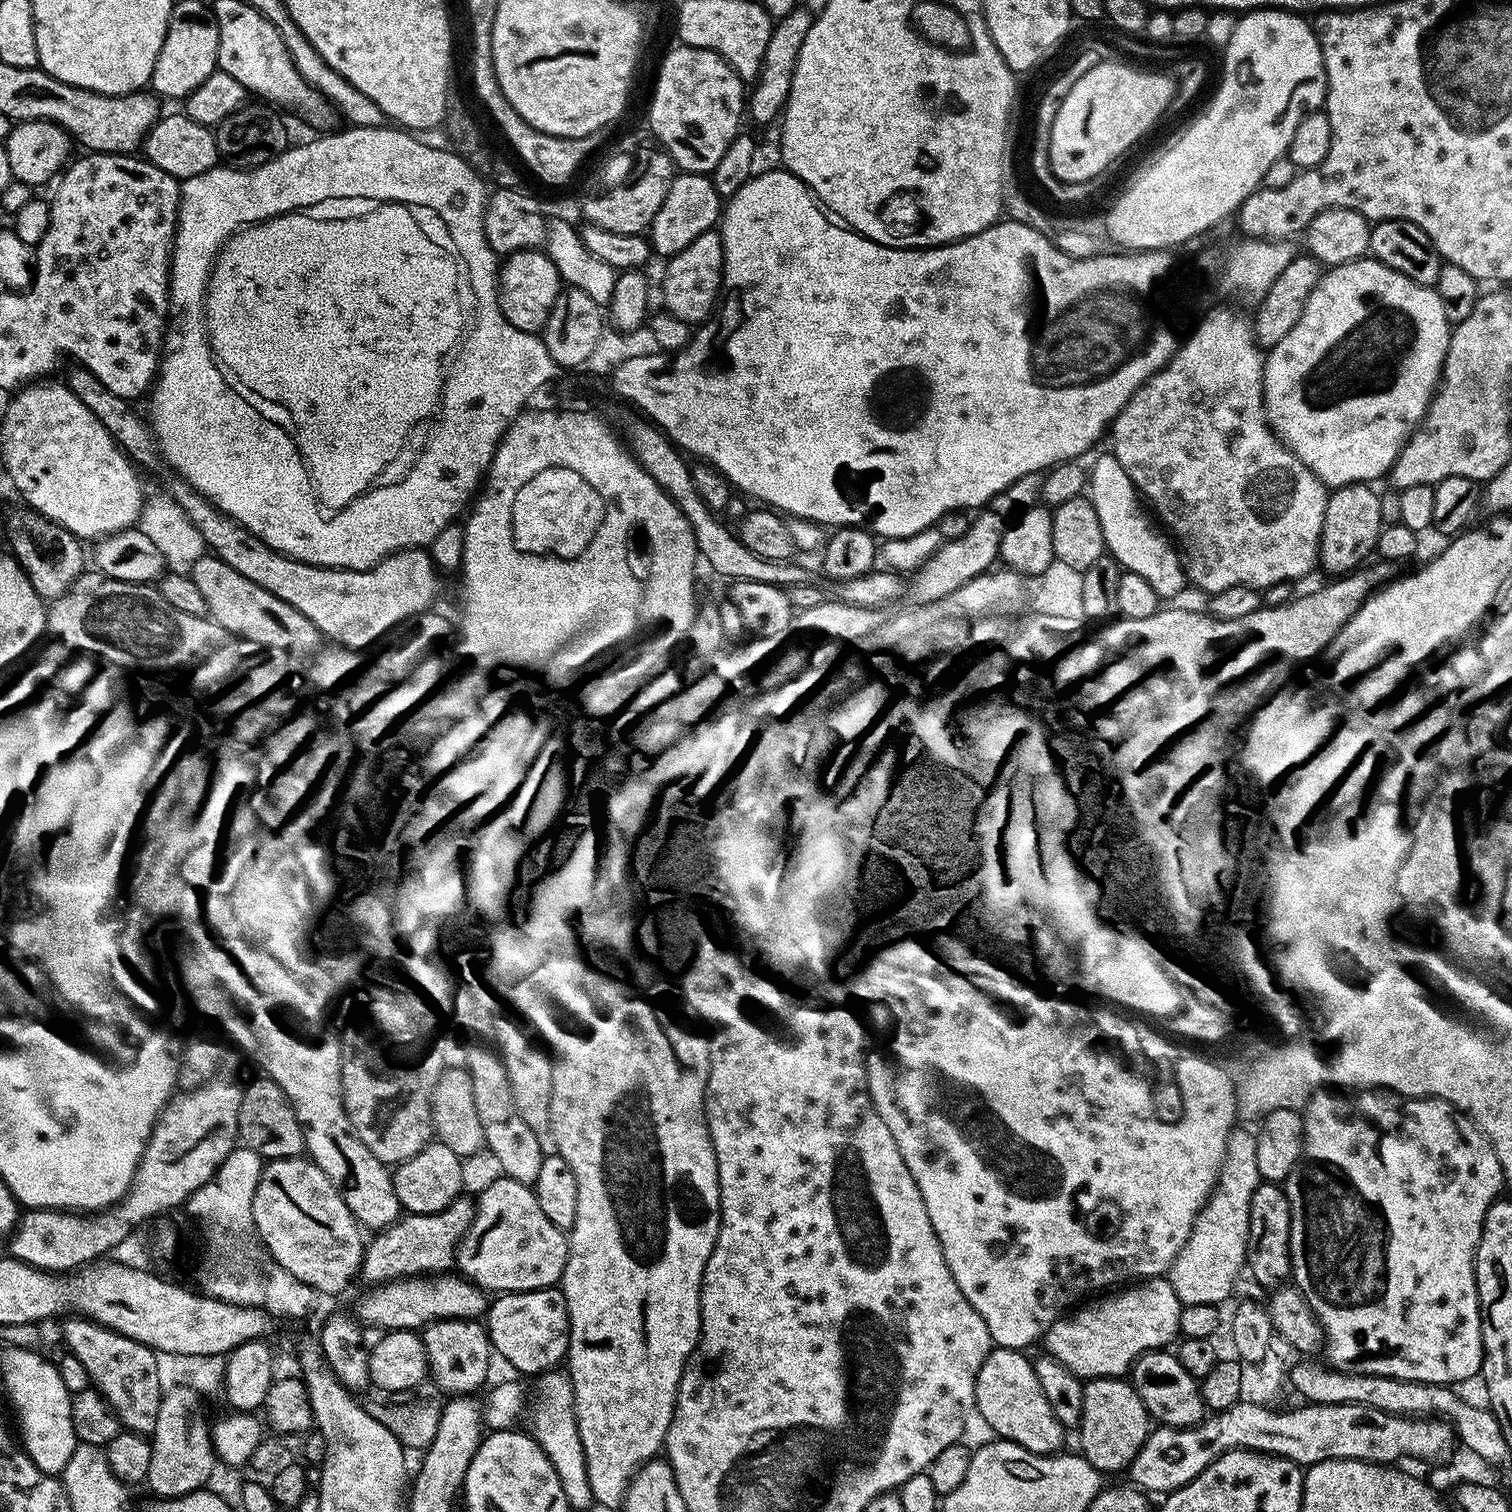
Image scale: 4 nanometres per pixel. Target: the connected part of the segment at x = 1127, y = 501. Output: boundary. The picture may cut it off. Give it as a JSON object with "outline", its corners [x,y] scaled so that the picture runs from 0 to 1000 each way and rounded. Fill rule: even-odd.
{"outline":[[[731,300],[723,306],[722,311],[721,310],[719,313],[718,328],[726,338],[732,367],[743,378],[749,378],[753,380],[753,382],[757,382],[763,390],[763,393],[769,396],[779,394],[783,386],[784,387],[781,366],[776,362],[773,355],[767,349],[765,350],[759,345],[759,340],[754,337],[755,329],[747,319],[745,311],[742,311],[738,302]]]}

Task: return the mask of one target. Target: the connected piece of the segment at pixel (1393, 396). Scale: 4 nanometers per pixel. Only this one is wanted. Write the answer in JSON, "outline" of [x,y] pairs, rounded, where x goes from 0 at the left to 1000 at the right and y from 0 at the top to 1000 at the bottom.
{"outline":[[[909,171],[879,177],[870,187],[870,191],[866,194],[861,205],[861,210],[858,210],[856,218],[853,218],[853,221],[851,221],[851,224],[848,224],[848,226],[845,226],[845,229],[843,229],[838,233],[836,241],[836,266],[839,271],[839,279],[847,292],[879,323],[887,323],[888,320],[910,319],[912,315],[913,317],[921,309],[927,295],[944,272],[944,268],[946,267],[954,251],[958,222],[959,215],[956,205],[954,205],[954,200],[949,190],[936,188],[933,184],[917,177]]]}

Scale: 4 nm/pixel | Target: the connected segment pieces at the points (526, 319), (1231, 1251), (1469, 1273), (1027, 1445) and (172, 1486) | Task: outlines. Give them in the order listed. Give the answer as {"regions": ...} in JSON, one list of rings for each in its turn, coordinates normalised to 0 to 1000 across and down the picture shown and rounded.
{"regions":[[[[362,166],[341,167],[333,173],[329,180],[331,204],[343,218],[353,221],[359,220],[361,213],[366,205],[366,200],[372,195],[372,186]]],[[[815,748],[812,754],[811,766],[808,770],[807,779],[804,786],[802,788],[796,798],[791,804],[788,810],[787,819],[782,824],[774,839],[775,852],[779,856],[781,863],[799,862],[807,864],[810,859],[815,854],[817,846],[824,839],[825,832],[825,817],[827,816],[827,792],[829,792],[829,787],[835,782],[832,776],[832,755],[829,749]]],[[[902,721],[897,725],[897,728],[894,724],[881,724],[878,728],[878,733],[868,733],[865,731],[862,733],[862,739],[862,763],[860,766],[860,769],[857,771],[852,780],[850,781],[849,786],[853,795],[853,829],[854,830],[854,846],[860,856],[866,862],[866,866],[870,870],[871,874],[874,876],[877,884],[875,890],[875,896],[878,896],[877,899],[878,904],[884,907],[895,907],[898,910],[916,910],[923,913],[932,913],[938,915],[954,915],[956,917],[966,917],[968,913],[971,913],[973,910],[978,911],[981,903],[981,886],[979,879],[979,856],[976,853],[976,825],[980,816],[980,811],[983,806],[983,800],[989,794],[993,793],[992,788],[996,785],[993,769],[991,769],[989,759],[984,755],[984,751],[980,747],[974,741],[968,735],[965,735],[958,728],[944,726],[932,726],[917,721]]],[[[657,891],[646,912],[645,933],[657,944],[662,952],[667,952],[687,963],[702,960],[705,945],[697,937],[694,927],[690,921],[689,914],[677,894]]],[[[129,917],[114,918],[108,921],[104,933],[104,940],[99,948],[101,961],[99,962],[99,970],[97,978],[97,983],[103,986],[106,991],[112,989],[122,989],[126,987],[130,987],[136,983],[140,976],[140,970],[144,970],[143,961],[140,960],[140,945],[139,939],[135,937],[135,929],[132,927],[132,920]]]]}

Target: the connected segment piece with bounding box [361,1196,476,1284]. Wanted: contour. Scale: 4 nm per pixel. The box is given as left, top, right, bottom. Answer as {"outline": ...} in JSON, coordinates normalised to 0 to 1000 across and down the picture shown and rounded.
{"outline":[[[304,791],[295,800],[288,802],[286,804],[274,804],[269,802],[259,810],[259,812],[251,814],[247,821],[243,822],[241,827],[241,833],[239,836],[239,845],[246,848],[245,849],[257,849],[259,847],[276,845],[286,843],[292,843],[301,837],[302,825],[308,813],[313,808],[315,802],[314,794],[309,791]]]}

